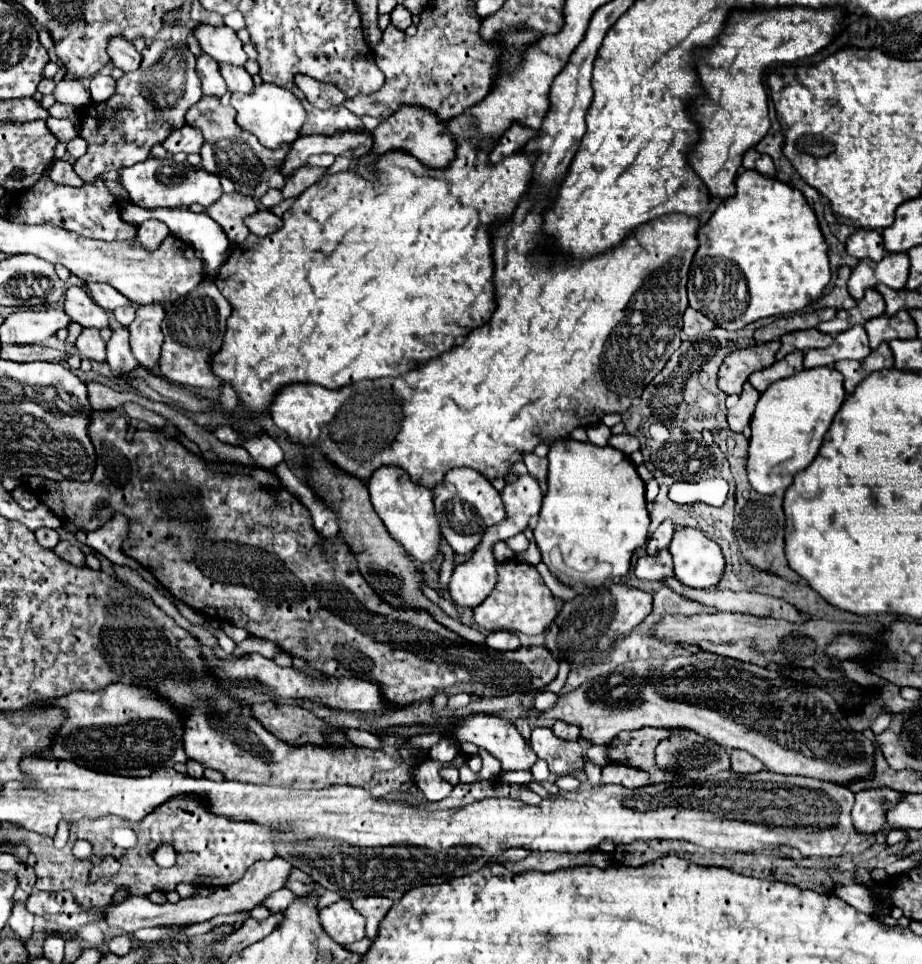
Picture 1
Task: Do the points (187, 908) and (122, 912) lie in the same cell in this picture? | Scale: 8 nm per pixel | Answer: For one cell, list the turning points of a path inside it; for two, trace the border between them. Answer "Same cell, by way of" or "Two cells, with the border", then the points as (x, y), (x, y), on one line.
Same cell, by way of (155, 911)

